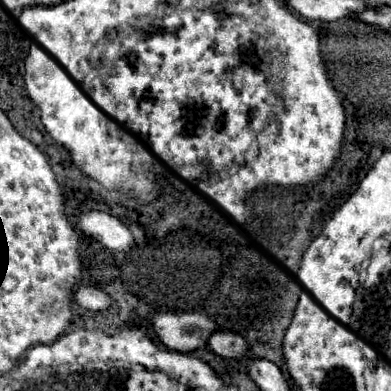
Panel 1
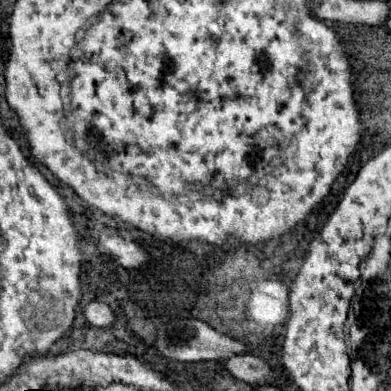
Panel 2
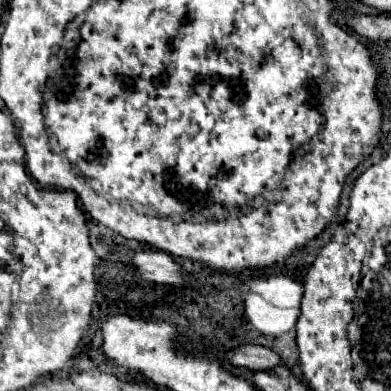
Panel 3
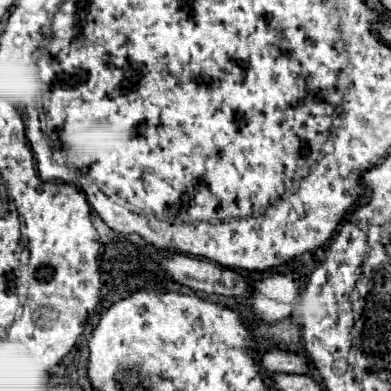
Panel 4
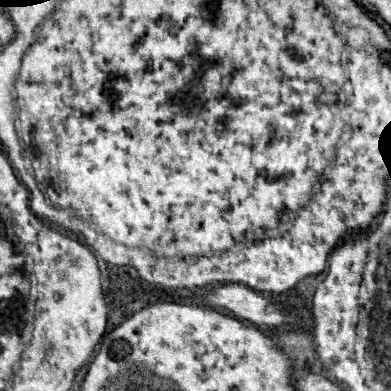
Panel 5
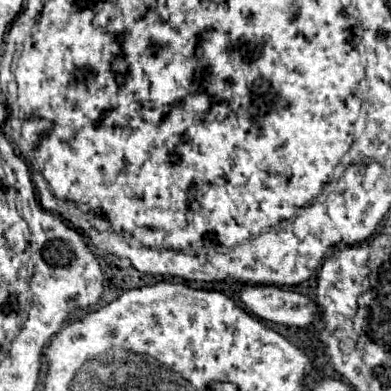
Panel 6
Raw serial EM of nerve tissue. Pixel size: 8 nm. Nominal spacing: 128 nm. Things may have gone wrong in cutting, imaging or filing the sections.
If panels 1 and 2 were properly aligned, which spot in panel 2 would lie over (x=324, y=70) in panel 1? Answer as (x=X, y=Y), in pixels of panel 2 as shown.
(x=326, y=65)

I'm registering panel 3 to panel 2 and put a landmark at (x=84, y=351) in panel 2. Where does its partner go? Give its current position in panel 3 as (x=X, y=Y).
(x=90, y=353)

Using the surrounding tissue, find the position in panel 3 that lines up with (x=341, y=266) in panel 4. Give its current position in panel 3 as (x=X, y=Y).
(x=340, y=273)

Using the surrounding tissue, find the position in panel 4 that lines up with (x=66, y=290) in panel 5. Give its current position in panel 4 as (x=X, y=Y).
(x=64, y=260)

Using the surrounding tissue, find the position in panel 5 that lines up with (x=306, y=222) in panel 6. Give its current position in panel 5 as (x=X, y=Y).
(x=305, y=230)

